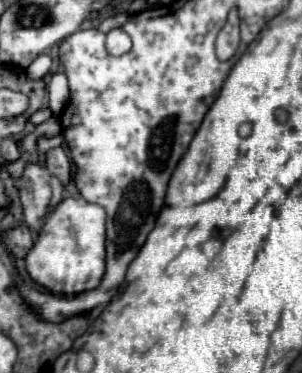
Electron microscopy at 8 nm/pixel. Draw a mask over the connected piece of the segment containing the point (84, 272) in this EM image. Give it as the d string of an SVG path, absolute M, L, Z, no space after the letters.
M64 199L48 215L40 235L26 257L26 269L34 283L50 289L54 295L76 295L100 285L106 269L106 213L104 207Z

